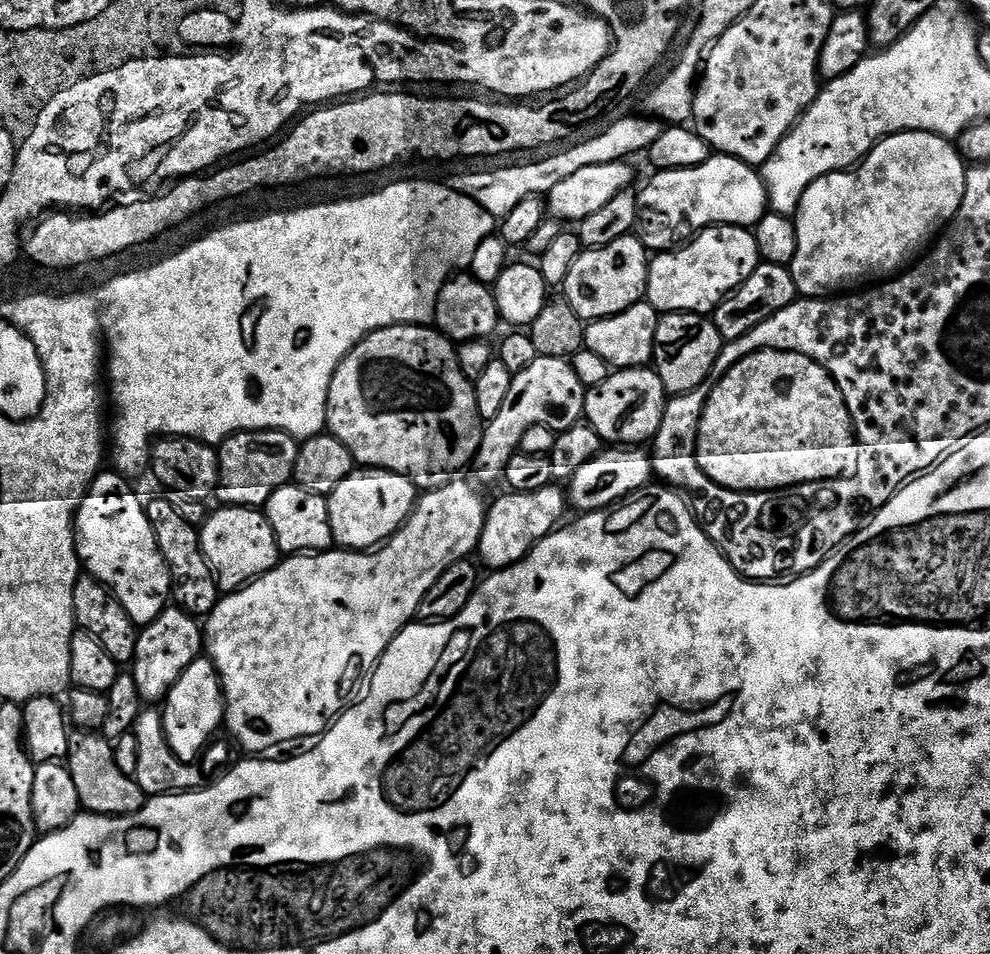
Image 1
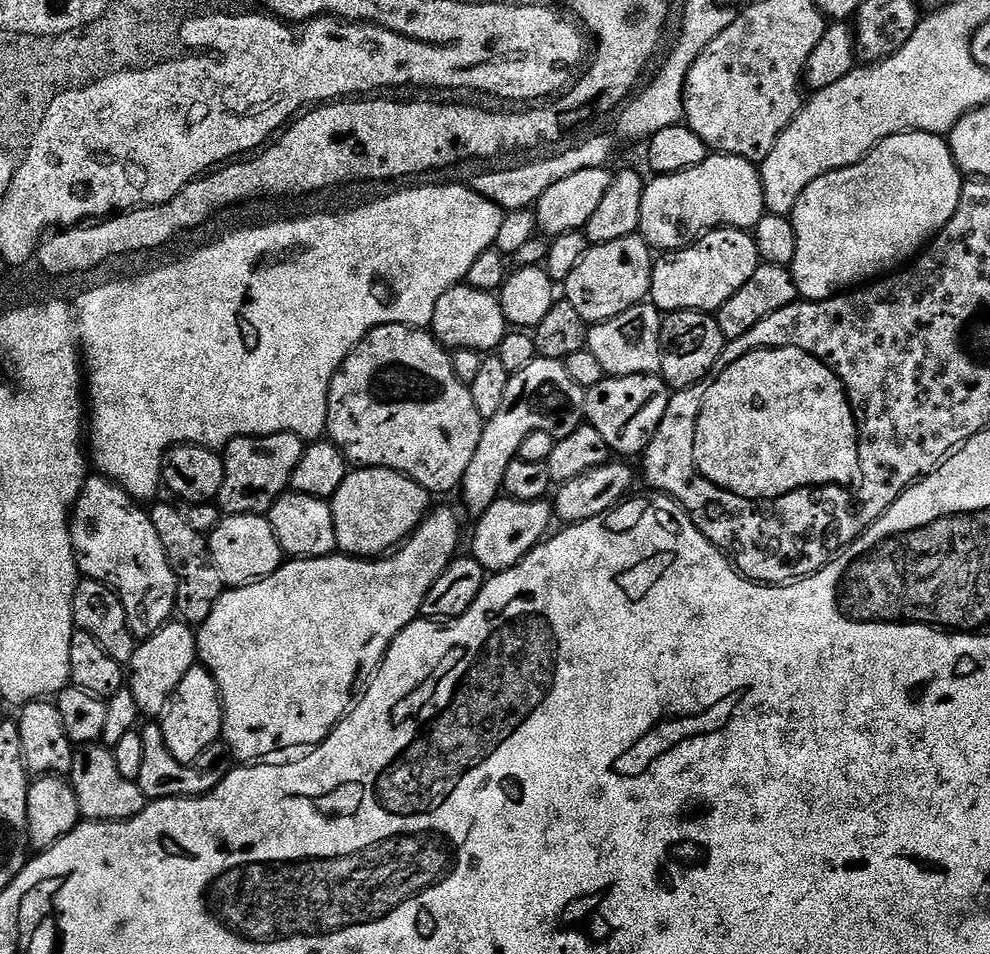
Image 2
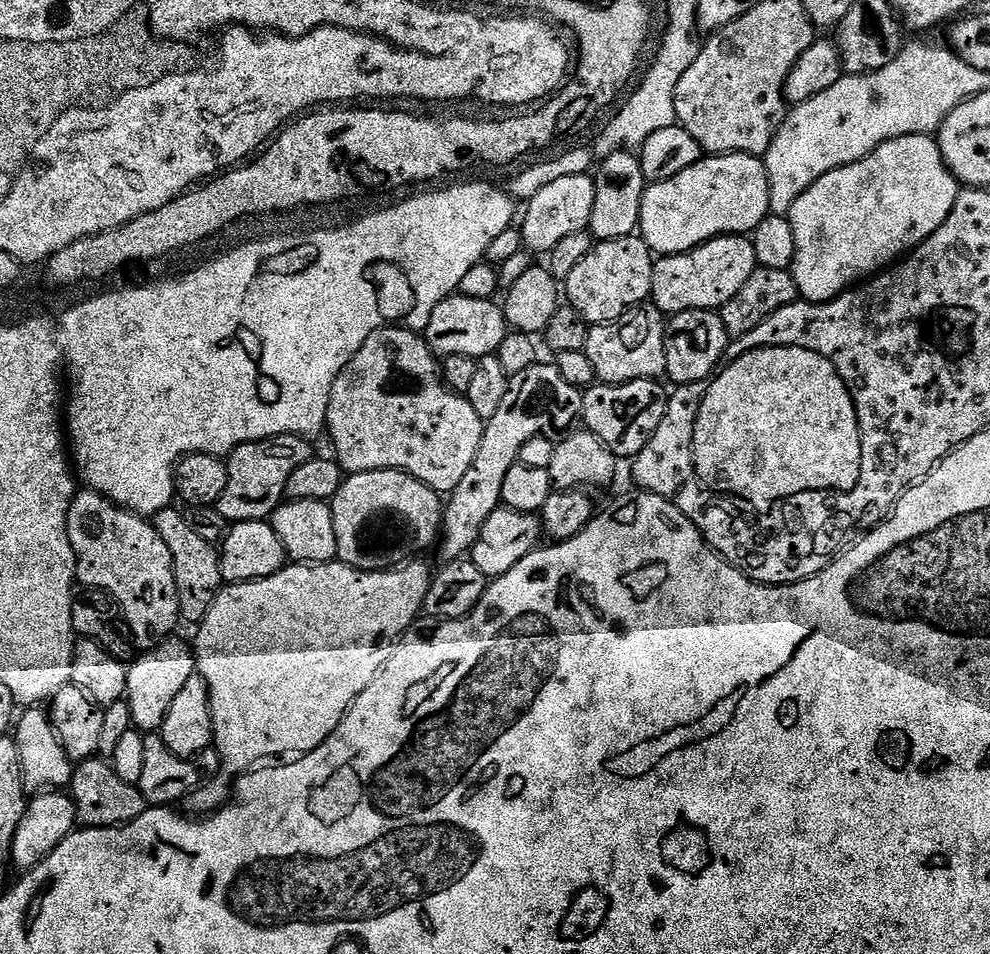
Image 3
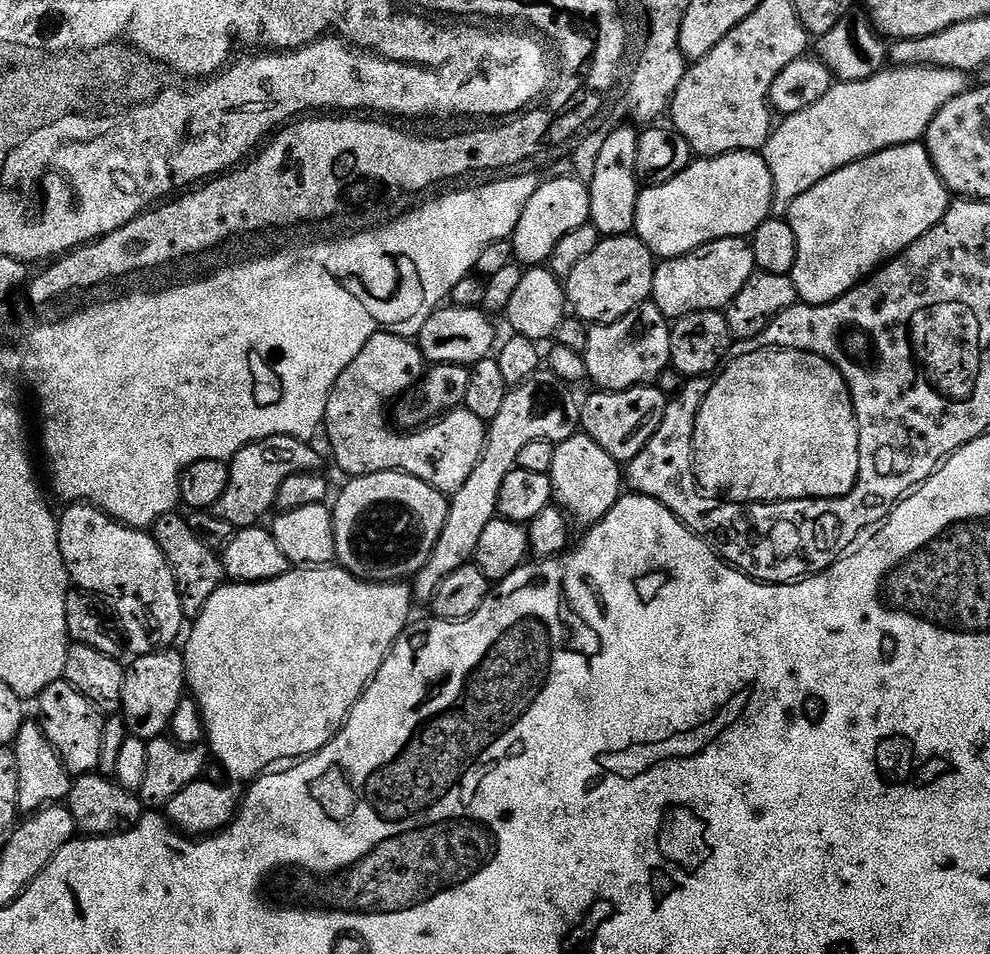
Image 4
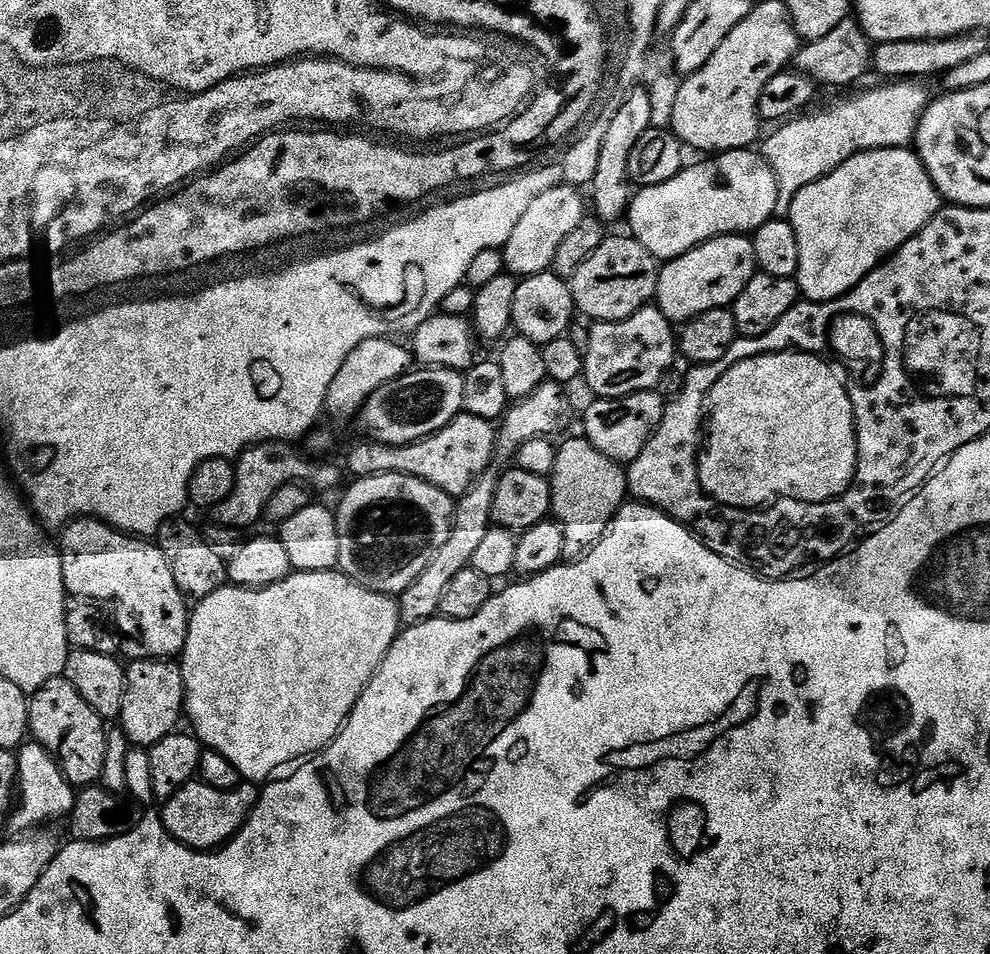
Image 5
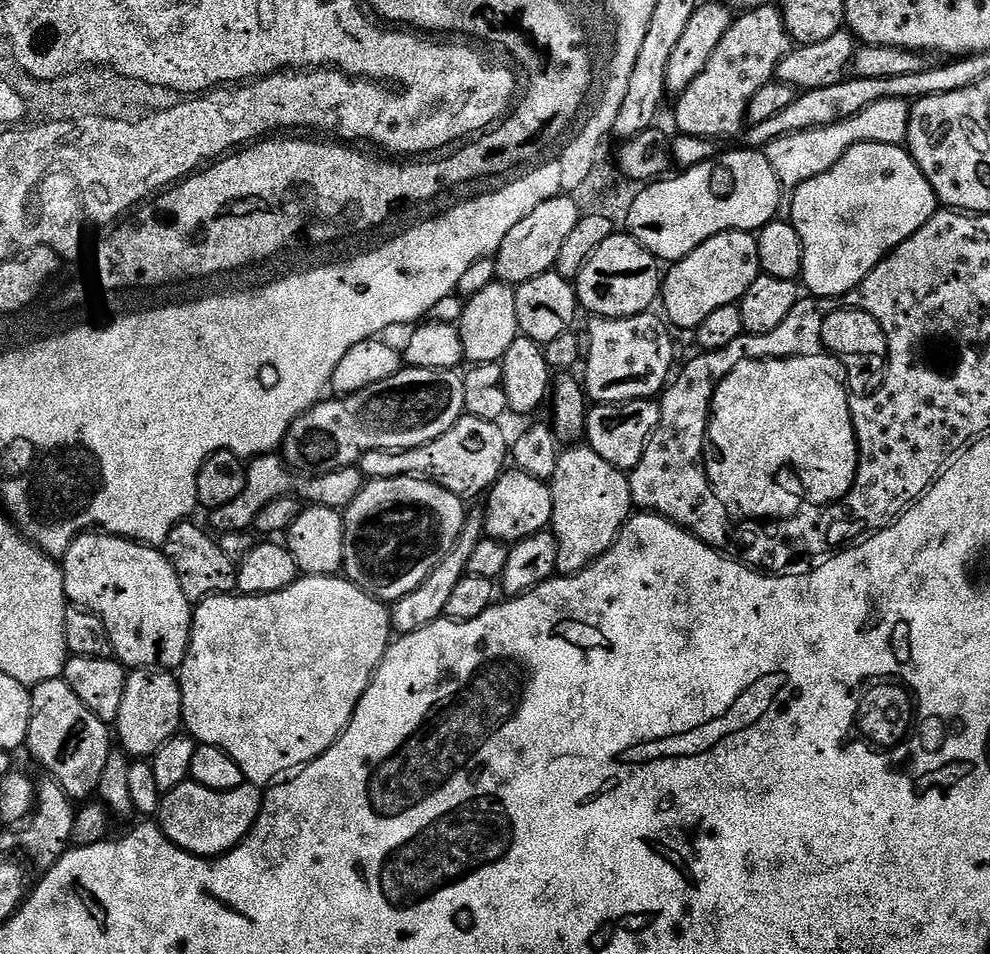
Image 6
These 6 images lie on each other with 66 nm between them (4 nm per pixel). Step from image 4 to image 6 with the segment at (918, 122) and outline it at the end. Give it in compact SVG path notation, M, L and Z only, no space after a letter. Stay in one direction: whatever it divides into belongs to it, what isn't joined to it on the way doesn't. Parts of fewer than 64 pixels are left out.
M883 100L874 102L874 106L866 106L862 114L850 118L846 122L838 122L834 126L806 130L798 134L790 134L770 142L766 155L770 166L774 166L774 174L778 178L781 189L795 190L802 182L810 182L810 178L818 178L818 174L826 174L846 150L859 144L899 144L903 145L908 138L908 116L910 108L902 100Z

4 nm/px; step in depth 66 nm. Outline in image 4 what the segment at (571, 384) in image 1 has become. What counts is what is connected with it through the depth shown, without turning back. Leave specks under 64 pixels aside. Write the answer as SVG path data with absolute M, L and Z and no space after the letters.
M541 370L521 384L509 387L506 402L502 402L502 410L498 410L498 418L487 425L488 441L484 444L484 453L474 466L470 478L462 485L462 490L451 493L446 514L446 526L442 526L442 534L422 570L418 570L410 587L415 603L431 605L438 586L454 570L463 564L473 563L478 542L482 538L486 526L497 519L498 494L502 490L502 482L506 474L517 467L518 454L535 440L549 440L552 444L561 444L577 435L580 427L581 401L576 400L573 385L562 382L554 373Z

